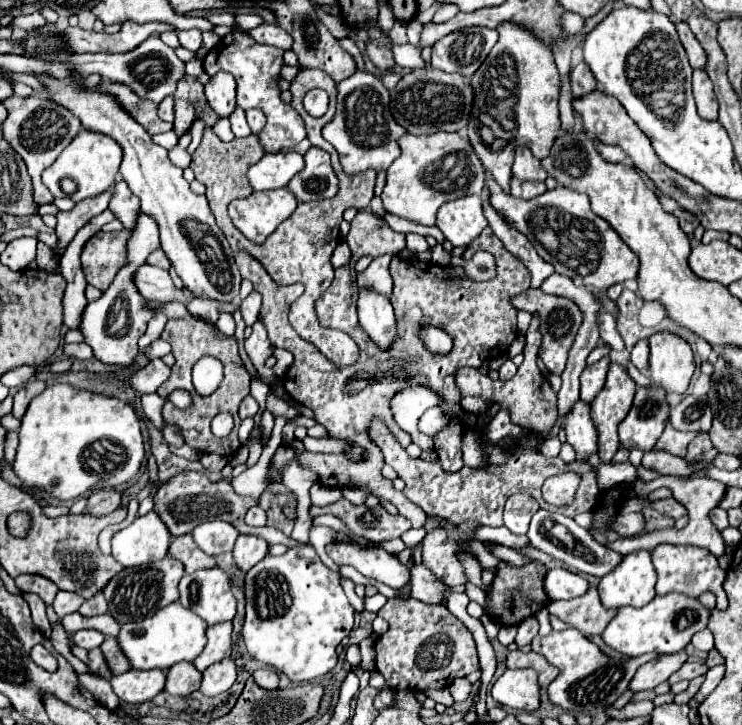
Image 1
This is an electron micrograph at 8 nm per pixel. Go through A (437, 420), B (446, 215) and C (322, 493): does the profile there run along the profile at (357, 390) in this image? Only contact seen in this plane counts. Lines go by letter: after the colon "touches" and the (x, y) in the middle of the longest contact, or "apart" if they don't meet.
A: touches (446, 424)
B: touches (476, 236)
C: touches (328, 486)

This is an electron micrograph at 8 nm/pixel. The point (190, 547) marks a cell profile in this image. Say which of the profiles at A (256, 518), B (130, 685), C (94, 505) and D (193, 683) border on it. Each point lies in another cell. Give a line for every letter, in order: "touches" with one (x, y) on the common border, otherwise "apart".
A: apart
B: apart
C: apart
D: apart

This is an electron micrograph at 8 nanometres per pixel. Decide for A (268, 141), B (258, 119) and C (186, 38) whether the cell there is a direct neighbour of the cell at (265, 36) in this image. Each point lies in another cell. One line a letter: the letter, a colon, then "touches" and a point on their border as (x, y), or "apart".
A: touches (263, 43)
B: apart
C: apart

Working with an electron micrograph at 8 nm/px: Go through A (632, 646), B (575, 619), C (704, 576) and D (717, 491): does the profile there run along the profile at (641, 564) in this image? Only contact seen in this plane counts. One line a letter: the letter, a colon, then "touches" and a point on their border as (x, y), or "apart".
A: touches (636, 607)
B: touches (602, 602)
C: touches (656, 572)
D: touches (637, 551)

